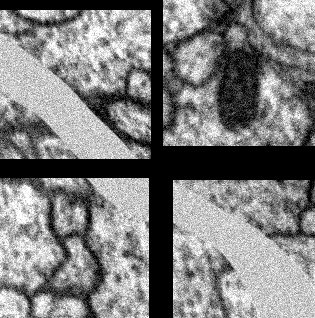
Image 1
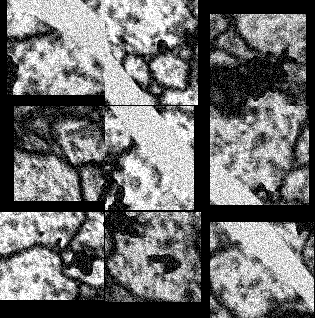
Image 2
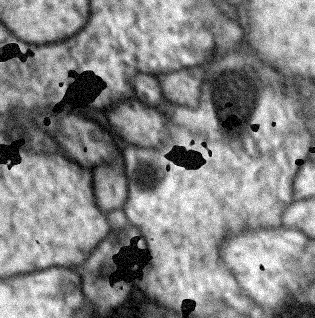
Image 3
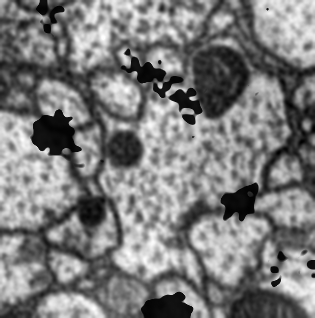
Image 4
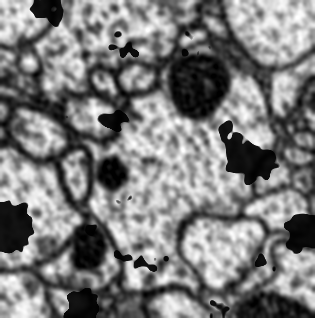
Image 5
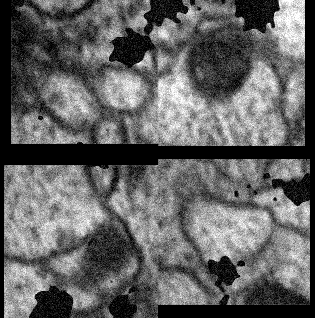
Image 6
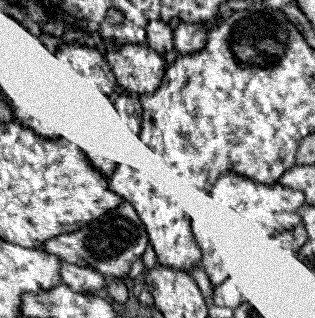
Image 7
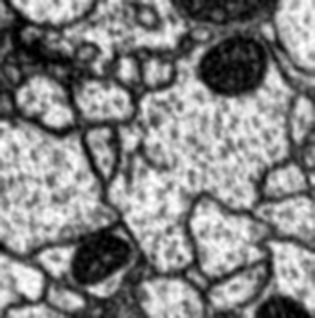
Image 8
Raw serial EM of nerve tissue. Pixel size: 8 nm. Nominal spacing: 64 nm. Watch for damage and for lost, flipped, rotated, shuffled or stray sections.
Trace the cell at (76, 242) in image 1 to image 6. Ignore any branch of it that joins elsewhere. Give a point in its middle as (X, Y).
(108, 261)

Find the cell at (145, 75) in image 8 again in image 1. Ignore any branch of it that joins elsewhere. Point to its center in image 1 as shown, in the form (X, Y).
(201, 57)

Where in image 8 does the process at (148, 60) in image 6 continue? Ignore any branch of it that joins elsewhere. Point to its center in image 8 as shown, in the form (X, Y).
(127, 69)

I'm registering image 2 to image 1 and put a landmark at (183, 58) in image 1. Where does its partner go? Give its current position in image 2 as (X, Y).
(162, 70)

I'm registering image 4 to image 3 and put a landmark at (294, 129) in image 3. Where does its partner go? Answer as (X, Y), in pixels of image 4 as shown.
(274, 119)

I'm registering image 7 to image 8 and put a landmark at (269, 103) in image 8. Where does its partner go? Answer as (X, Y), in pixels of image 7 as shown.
(298, 69)

